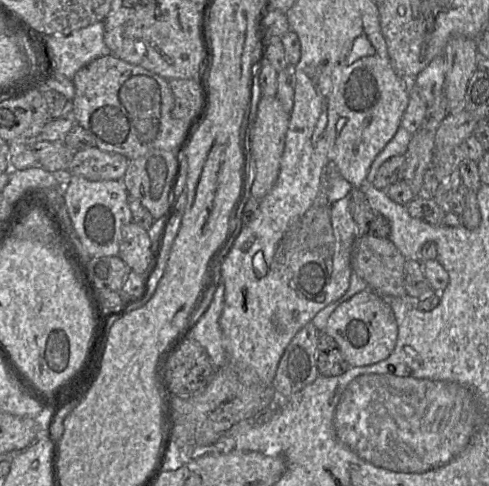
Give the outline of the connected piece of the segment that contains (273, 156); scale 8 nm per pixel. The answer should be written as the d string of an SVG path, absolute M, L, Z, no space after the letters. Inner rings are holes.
M262 96L258 103L255 123L250 136L250 146L255 161L255 175L251 195L258 200L264 198L274 187L280 171L289 124L287 113L276 96Z

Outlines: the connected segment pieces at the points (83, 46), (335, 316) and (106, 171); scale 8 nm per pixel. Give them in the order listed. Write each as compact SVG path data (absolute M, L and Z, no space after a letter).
M99 21L87 27L72 31L67 35L63 33L44 35L54 69L53 75L46 83L45 88L61 93L69 101L74 98L75 87L73 78L76 72L91 61L111 54L110 49L104 42L104 28L104 21Z
M373 289L358 292L339 305L330 315L325 332L339 345L350 367L367 366L385 360L398 339L398 324L385 299Z
M90 147L74 152L68 174L82 176L91 181L123 179L129 159L119 153L105 152Z

